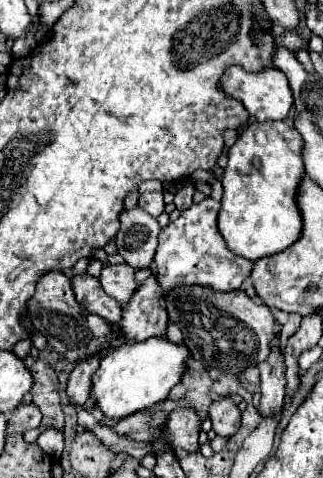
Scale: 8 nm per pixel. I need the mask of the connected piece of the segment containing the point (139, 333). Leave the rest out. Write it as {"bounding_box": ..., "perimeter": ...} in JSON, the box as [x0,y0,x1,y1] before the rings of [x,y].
{"bounding_box":[119,277,169,341],"perimeter":[[[149,277],[143,285],[137,287],[135,295],[123,309],[123,319],[119,321],[127,337],[135,337],[135,341],[145,341],[149,337],[165,335],[169,315],[159,305],[159,299],[161,299],[161,289],[155,277]]]}

